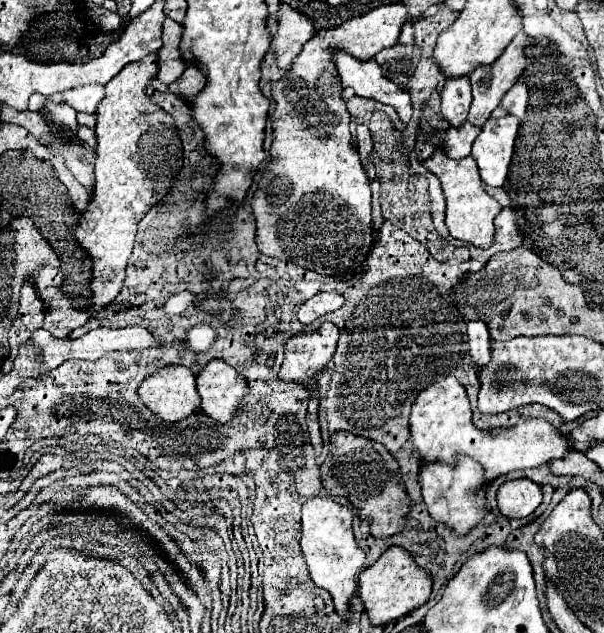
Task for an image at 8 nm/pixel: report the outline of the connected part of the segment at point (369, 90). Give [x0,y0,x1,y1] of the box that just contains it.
[332,51,413,125]

